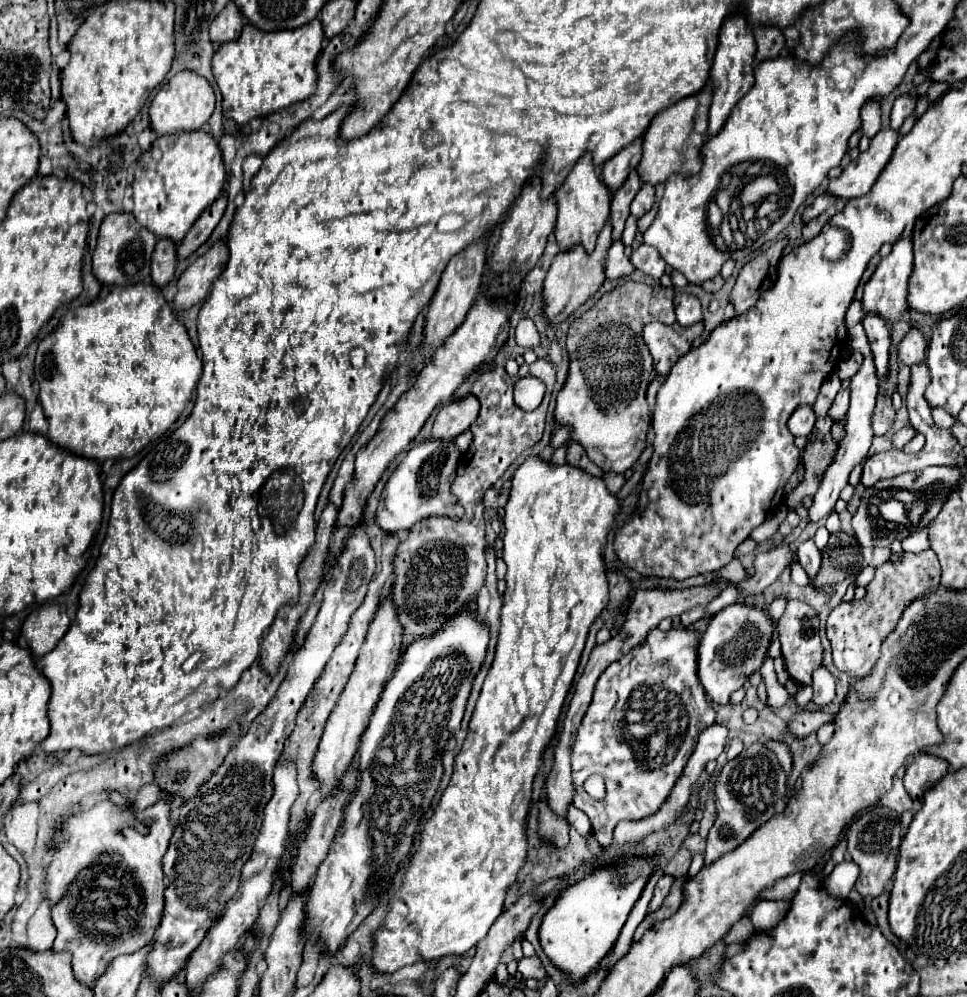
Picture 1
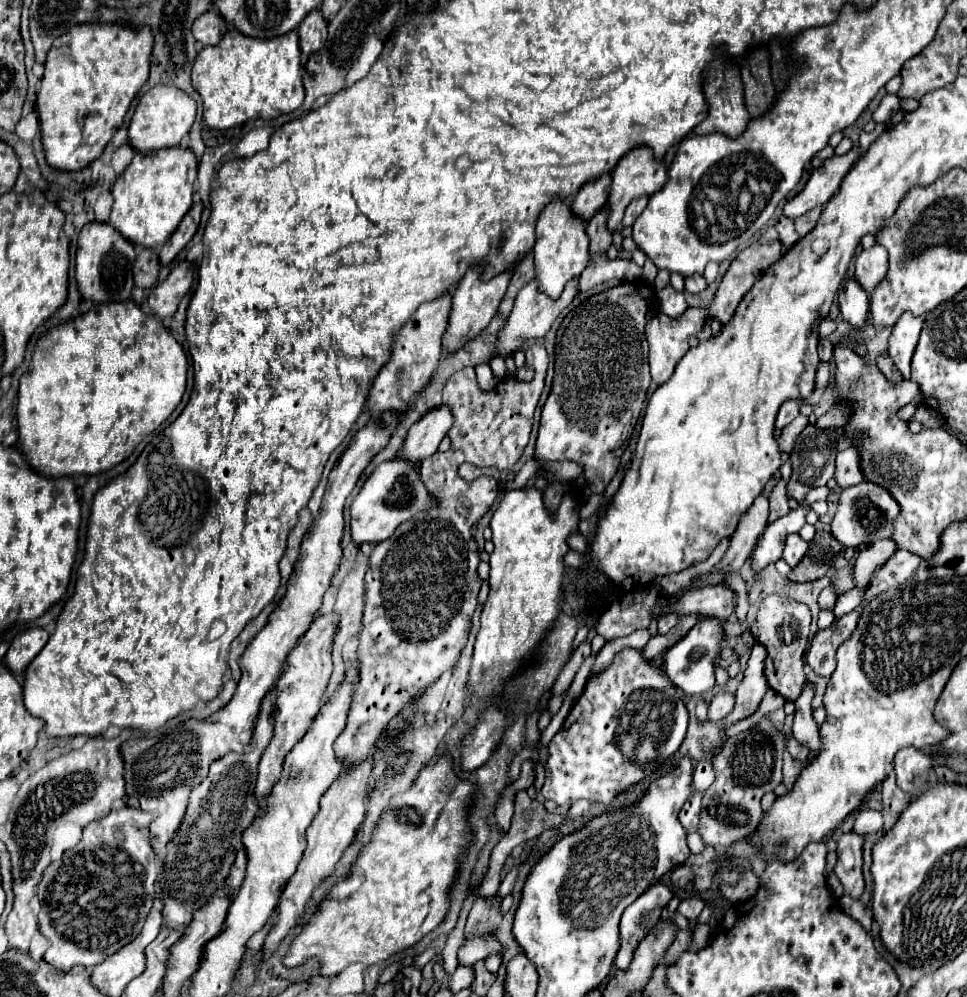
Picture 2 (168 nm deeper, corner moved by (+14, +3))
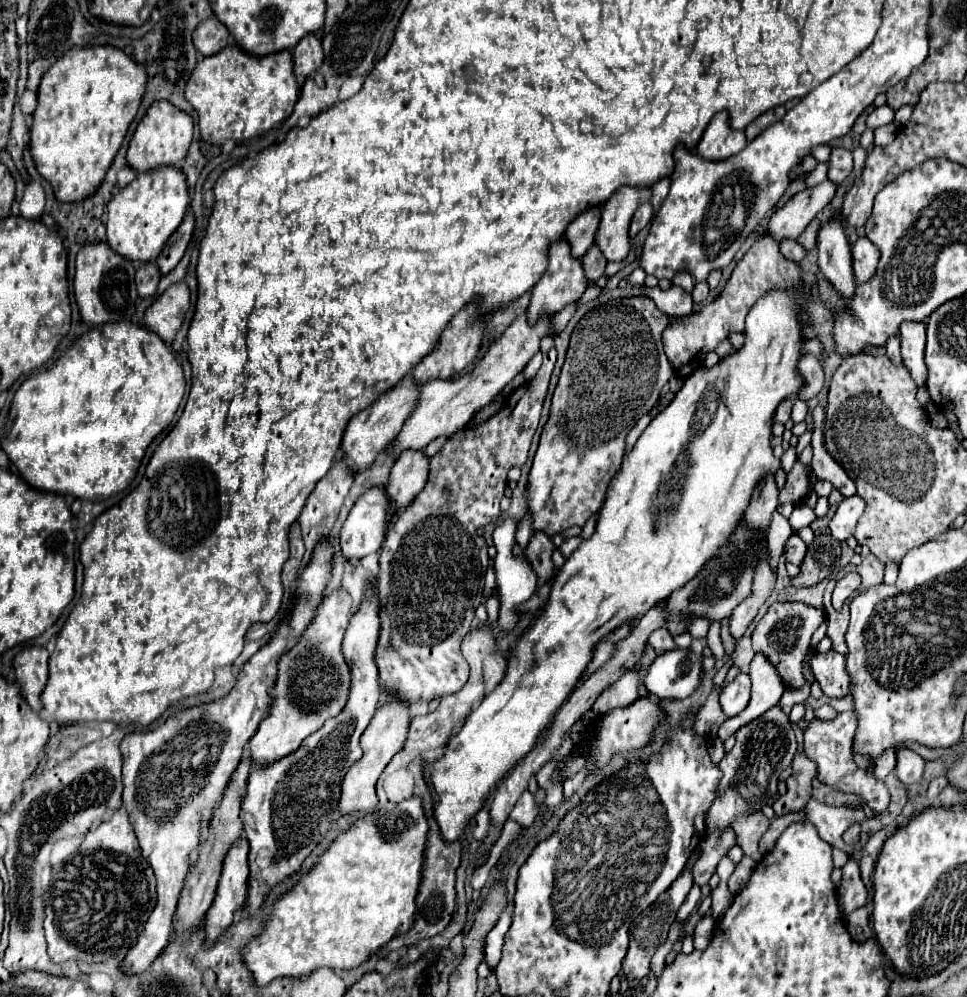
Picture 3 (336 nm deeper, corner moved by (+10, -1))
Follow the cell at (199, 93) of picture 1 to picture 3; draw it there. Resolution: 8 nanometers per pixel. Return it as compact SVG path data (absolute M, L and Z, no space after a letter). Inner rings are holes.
M154 101L130 139L126 159L130 167L136 169L138 173L144 173L160 165L180 165L190 147L192 131L194 131L194 121L186 111L178 109L176 105L170 105L168 101Z

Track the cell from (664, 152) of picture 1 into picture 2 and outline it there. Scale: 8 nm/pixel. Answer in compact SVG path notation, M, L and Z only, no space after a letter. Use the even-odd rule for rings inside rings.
M636 147L628 155L624 155L612 173L612 189L610 189L610 197L606 203L610 209L610 217L606 221L608 231L614 233L622 225L624 209L630 205L632 199L642 197L642 195L648 195L648 197L654 195L666 183L666 179L668 179L668 167L664 165L664 161L656 161L648 147Z

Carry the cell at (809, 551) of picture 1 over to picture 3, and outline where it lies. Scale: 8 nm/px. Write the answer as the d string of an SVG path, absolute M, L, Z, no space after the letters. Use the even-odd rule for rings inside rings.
M792 533L790 539L786 541L784 553L786 553L786 561L790 561L792 565L800 565L806 555L806 543L796 533Z

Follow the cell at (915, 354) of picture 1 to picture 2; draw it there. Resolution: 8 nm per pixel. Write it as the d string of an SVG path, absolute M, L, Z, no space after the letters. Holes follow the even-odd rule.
M904 313L898 323L892 327L892 335L888 341L888 353L894 359L904 379L910 379L910 361L918 343L918 335L924 319L912 313Z

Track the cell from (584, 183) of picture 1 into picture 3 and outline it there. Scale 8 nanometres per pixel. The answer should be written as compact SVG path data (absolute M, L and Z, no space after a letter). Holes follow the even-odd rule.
M564 237L550 243L550 247L548 247L548 269L544 271L544 275L540 277L540 281L532 289L532 299L530 299L530 307L528 307L528 321L536 323L542 313L552 313L552 315L558 313L568 303L578 301L580 295L586 291L586 287L588 287L588 279L584 275L582 261L572 255L570 243Z

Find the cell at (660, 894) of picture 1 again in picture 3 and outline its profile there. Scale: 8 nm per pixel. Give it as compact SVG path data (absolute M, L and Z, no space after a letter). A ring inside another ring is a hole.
M686 869L686 871L672 883L672 887L670 887L666 893L662 893L662 895L654 901L654 905L650 905L644 913L640 913L640 917L636 917L636 921L630 925L630 929L628 929L630 947L628 947L628 953L626 953L624 961L622 961L622 973L624 973L626 979L630 979L630 981L632 981L632 979L644 979L644 977L648 975L650 959L652 959L654 951L666 941L668 929L670 929L670 925L674 923L676 913L678 913L680 905L684 903L690 887L692 887L692 873L690 873L690 869Z

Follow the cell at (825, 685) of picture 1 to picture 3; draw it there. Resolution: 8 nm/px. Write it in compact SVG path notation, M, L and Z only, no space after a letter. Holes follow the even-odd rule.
M853 710L841 712L831 721L814 717L804 731L804 753L808 759L812 759L818 765L818 777L824 783L836 785L844 793L858 793L874 809L874 813L882 813L890 803L888 789L872 773L860 771L858 765L854 763L852 759L854 733L856 733L856 713Z

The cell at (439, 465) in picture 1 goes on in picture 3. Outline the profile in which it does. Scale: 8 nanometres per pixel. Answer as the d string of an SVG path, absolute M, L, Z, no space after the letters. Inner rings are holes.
M372 487L368 489L352 507L342 531L340 531L340 547L342 553L348 559L362 559L370 553L376 553L382 549L386 531L388 531L388 523L392 519L392 503L388 501L386 489L384 487Z

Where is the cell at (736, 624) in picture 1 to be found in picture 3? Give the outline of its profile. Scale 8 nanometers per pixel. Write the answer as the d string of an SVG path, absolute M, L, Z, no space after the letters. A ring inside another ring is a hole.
M672 649L654 659L644 685L660 699L686 699L702 685L702 659L690 649Z

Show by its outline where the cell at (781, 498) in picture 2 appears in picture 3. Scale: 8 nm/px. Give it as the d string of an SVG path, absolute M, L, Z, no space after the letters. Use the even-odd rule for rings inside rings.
M800 461L794 463L792 471L788 473L788 479L786 479L786 485L784 489L780 491L780 497L778 497L778 503L784 505L784 503L802 503L804 497L808 495L808 475L806 475L806 469Z

